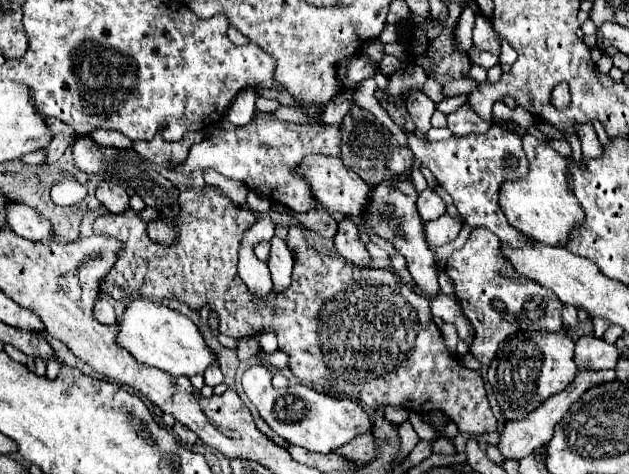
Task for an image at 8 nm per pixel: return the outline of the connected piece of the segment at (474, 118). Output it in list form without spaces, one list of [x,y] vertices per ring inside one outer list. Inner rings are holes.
[[[462,104],[456,112],[448,114],[447,116],[447,126],[455,135],[466,136],[466,134],[482,134],[486,130],[490,130],[490,122],[482,120],[474,110],[472,106],[468,104]],[[452,118],[458,118],[452,122]]]

